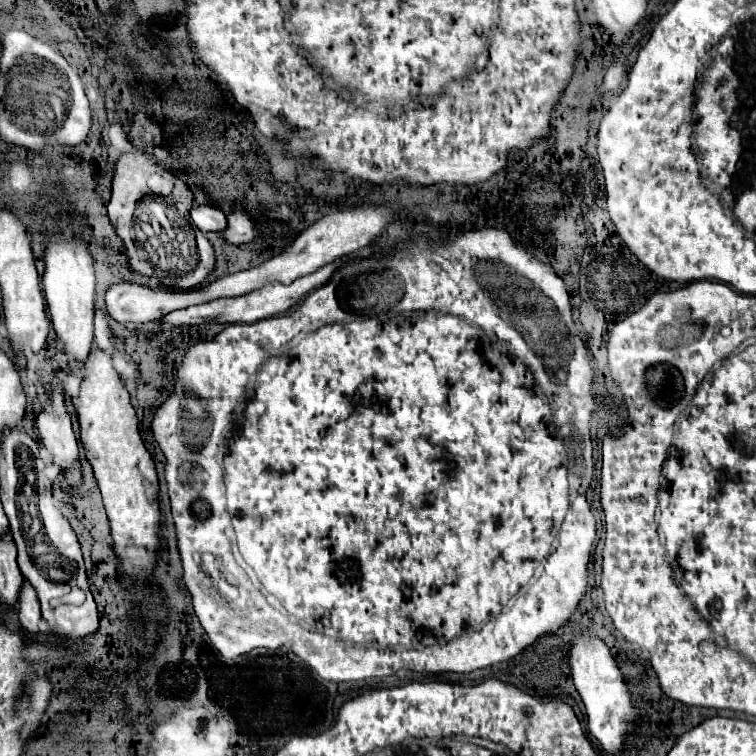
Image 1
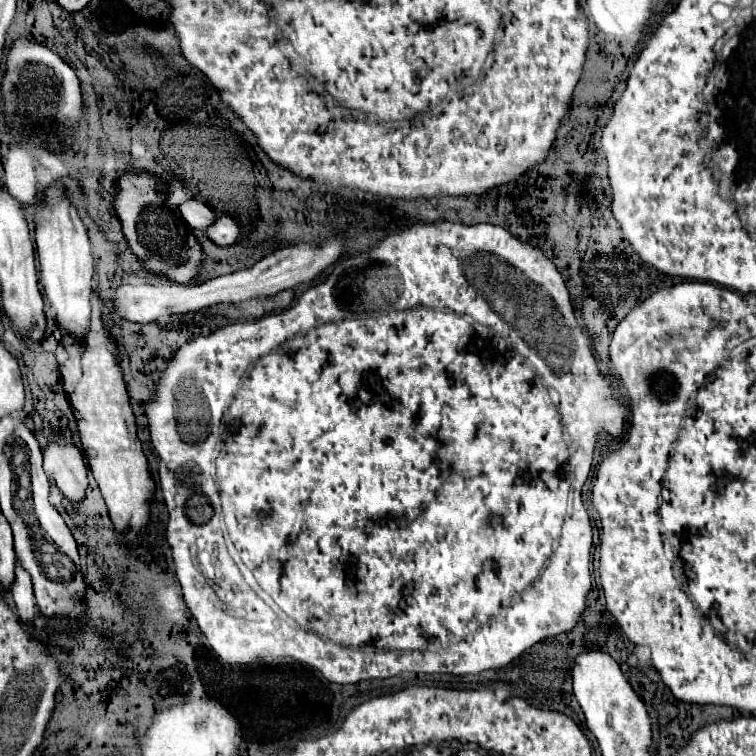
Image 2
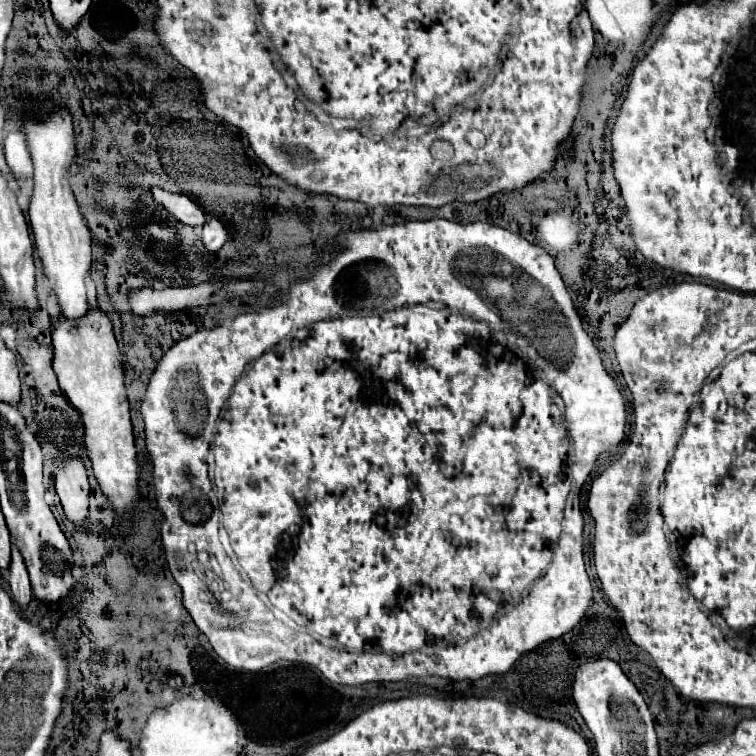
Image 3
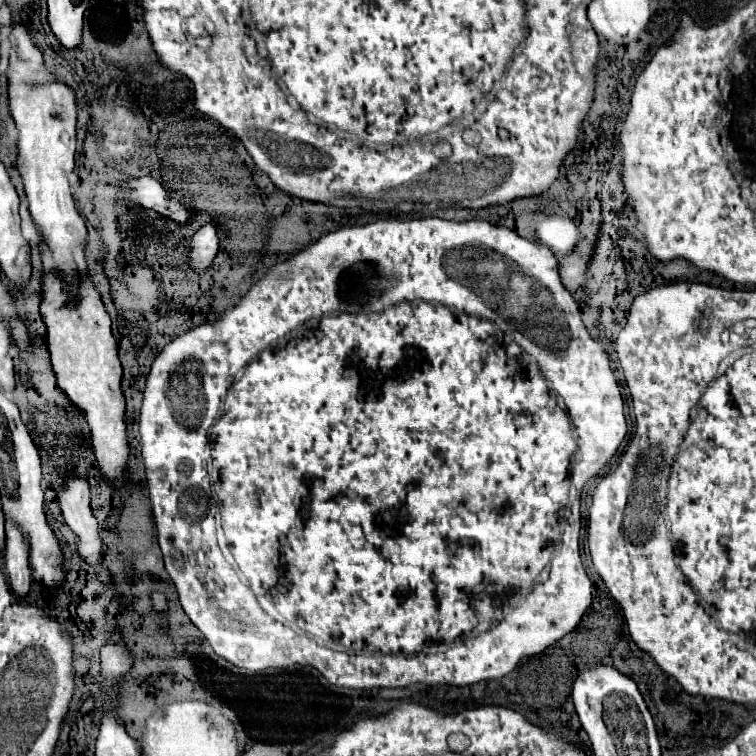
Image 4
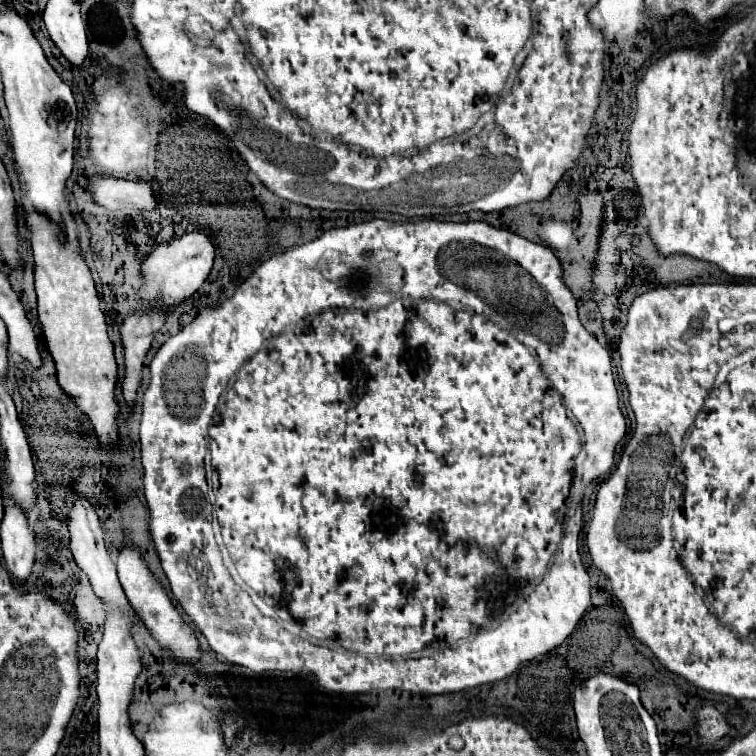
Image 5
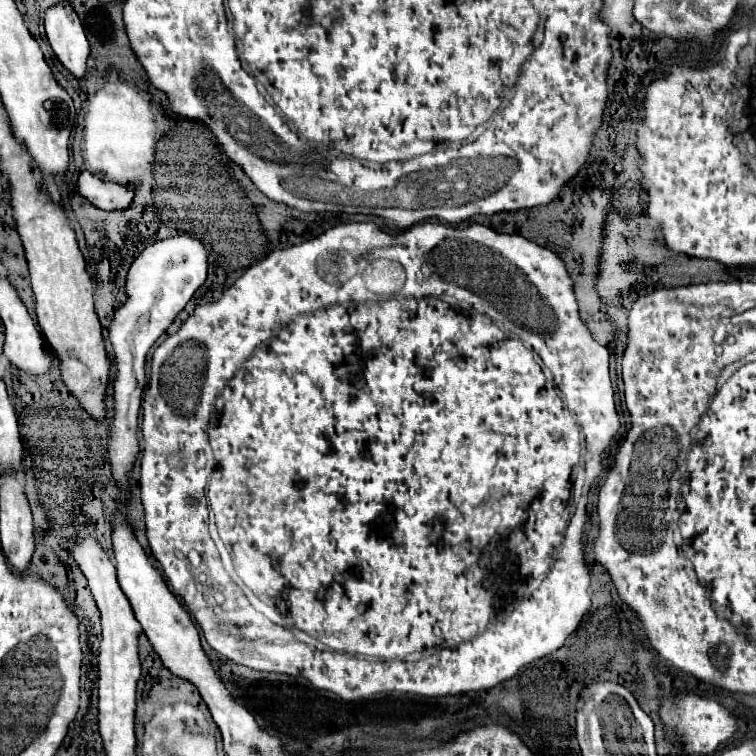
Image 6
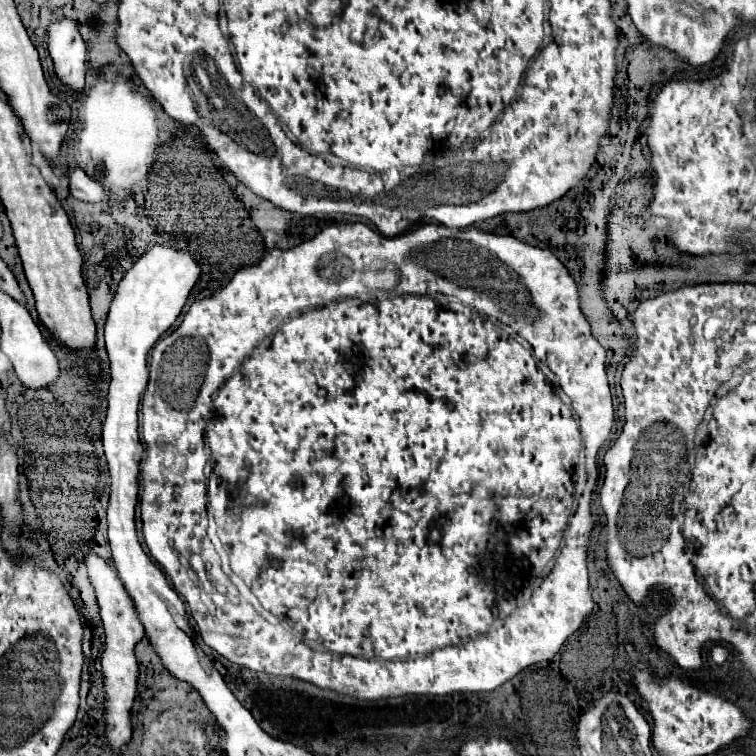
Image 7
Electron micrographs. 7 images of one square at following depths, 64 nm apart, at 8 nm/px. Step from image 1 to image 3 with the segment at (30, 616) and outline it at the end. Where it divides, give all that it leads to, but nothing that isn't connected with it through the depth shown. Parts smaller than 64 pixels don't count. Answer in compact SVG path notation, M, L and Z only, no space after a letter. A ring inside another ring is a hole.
M12 548L12 564L10 564L10 590L14 596L14 602L18 604L18 608L26 610L26 606L32 600L32 590L30 590L30 580L28 580L28 572L24 566L24 560L18 552L18 548Z

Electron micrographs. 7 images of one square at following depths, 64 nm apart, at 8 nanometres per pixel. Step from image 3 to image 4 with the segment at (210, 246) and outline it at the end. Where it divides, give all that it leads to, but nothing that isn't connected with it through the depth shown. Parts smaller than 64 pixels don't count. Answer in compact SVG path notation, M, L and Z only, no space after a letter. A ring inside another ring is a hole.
M204 224L192 238L190 238L190 248L192 248L192 256L190 256L190 262L188 266L194 270L194 272L204 272L218 248L220 248L220 236L218 236L218 228L216 224Z

